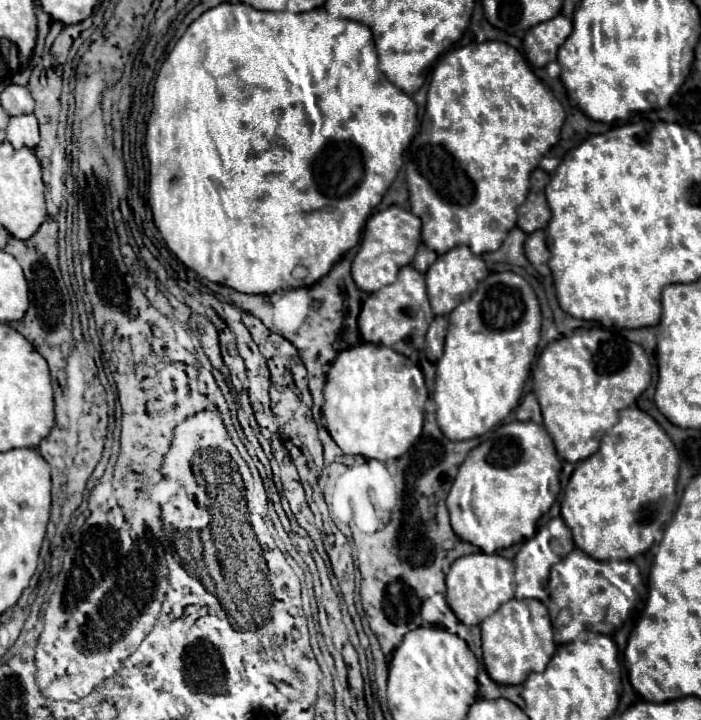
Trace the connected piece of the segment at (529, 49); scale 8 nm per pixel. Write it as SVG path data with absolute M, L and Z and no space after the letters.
M563 14L541 22L539 26L533 26L525 40L523 40L523 52L533 68L543 68L549 62L557 60L557 50L563 46L563 42L573 32L573 24Z

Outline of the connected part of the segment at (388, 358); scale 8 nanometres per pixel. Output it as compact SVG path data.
M359 344L339 352L337 360L331 364L327 372L327 384L323 390L325 404L323 404L323 418L325 428L337 446L345 454L359 454L365 458L375 460L391 460L403 456L423 428L423 404L427 402L428 391L420 367L407 356L379 344Z

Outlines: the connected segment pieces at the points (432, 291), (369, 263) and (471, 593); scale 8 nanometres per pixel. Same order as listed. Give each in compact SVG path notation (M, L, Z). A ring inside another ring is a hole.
M457 246L453 250L449 250L447 254L439 256L435 264L429 266L429 270L425 272L427 278L427 296L433 308L435 316L447 316L459 300L467 298L471 292L477 290L477 286L483 282L483 278L487 278L487 268L481 256L473 254L467 246Z
M389 206L387 210L375 212L365 226L361 248L351 266L351 275L355 284L368 296L383 286L389 286L397 280L403 266L411 266L413 256L421 242L421 220L415 218L409 210L401 206Z
M477 552L463 556L451 564L445 576L446 600L463 624L479 624L491 616L501 604L509 602L515 594L513 586L513 562L498 553Z

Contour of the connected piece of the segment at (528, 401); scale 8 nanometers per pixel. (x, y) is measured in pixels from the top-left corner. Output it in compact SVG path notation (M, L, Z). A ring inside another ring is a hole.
M527 394L523 400L521 400L521 404L517 406L517 410L515 410L515 416L517 416L517 420L533 420L533 422L541 422L541 412L539 412L539 404L537 404L537 400L535 400L535 396L533 394Z

